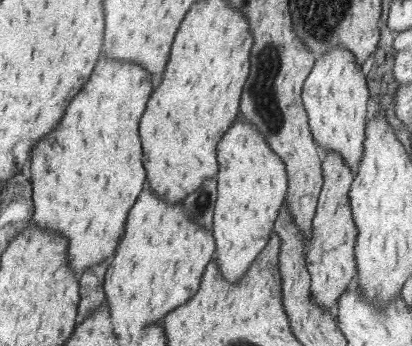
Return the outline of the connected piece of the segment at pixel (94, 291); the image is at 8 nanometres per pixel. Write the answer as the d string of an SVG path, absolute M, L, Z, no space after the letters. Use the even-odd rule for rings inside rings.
M110 261L100 263L98 267L86 271L80 279L80 307L78 307L78 323L82 319L86 319L90 313L94 313L102 303L104 303L104 291L102 291L102 283L104 283L104 273L108 269Z

